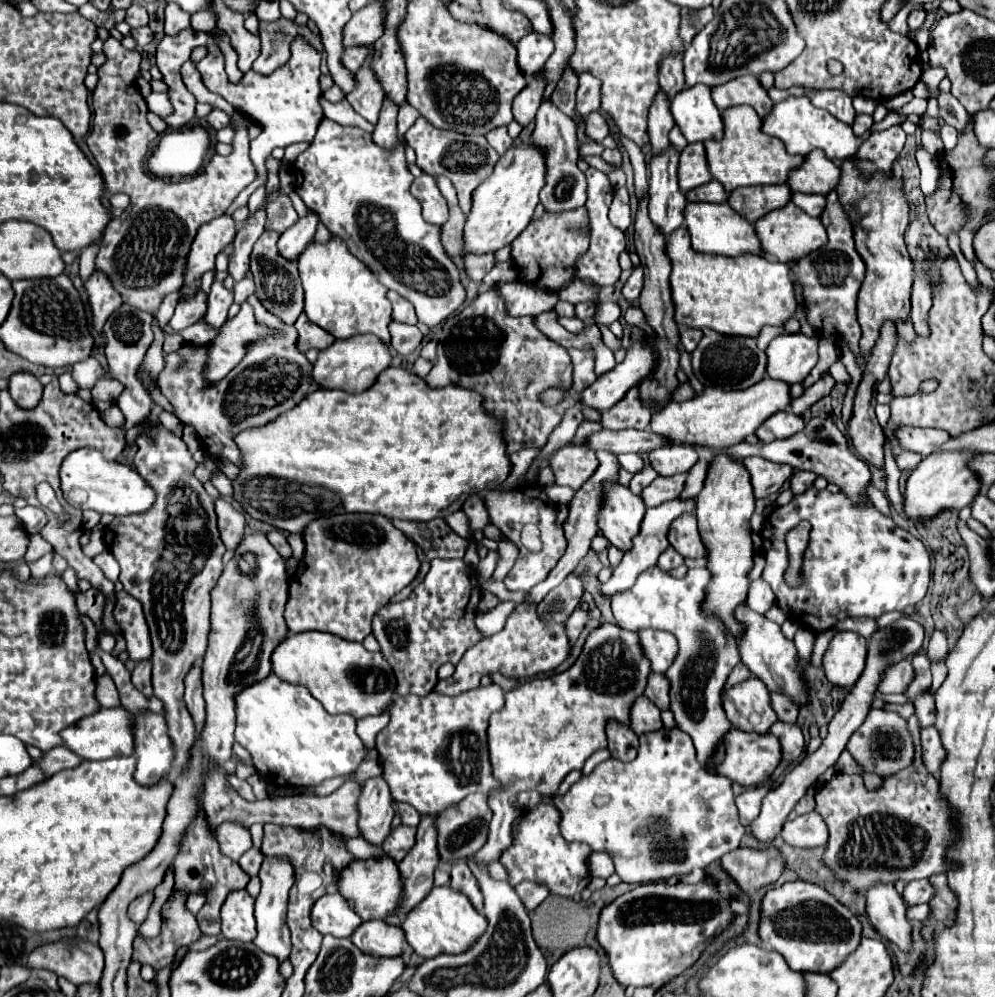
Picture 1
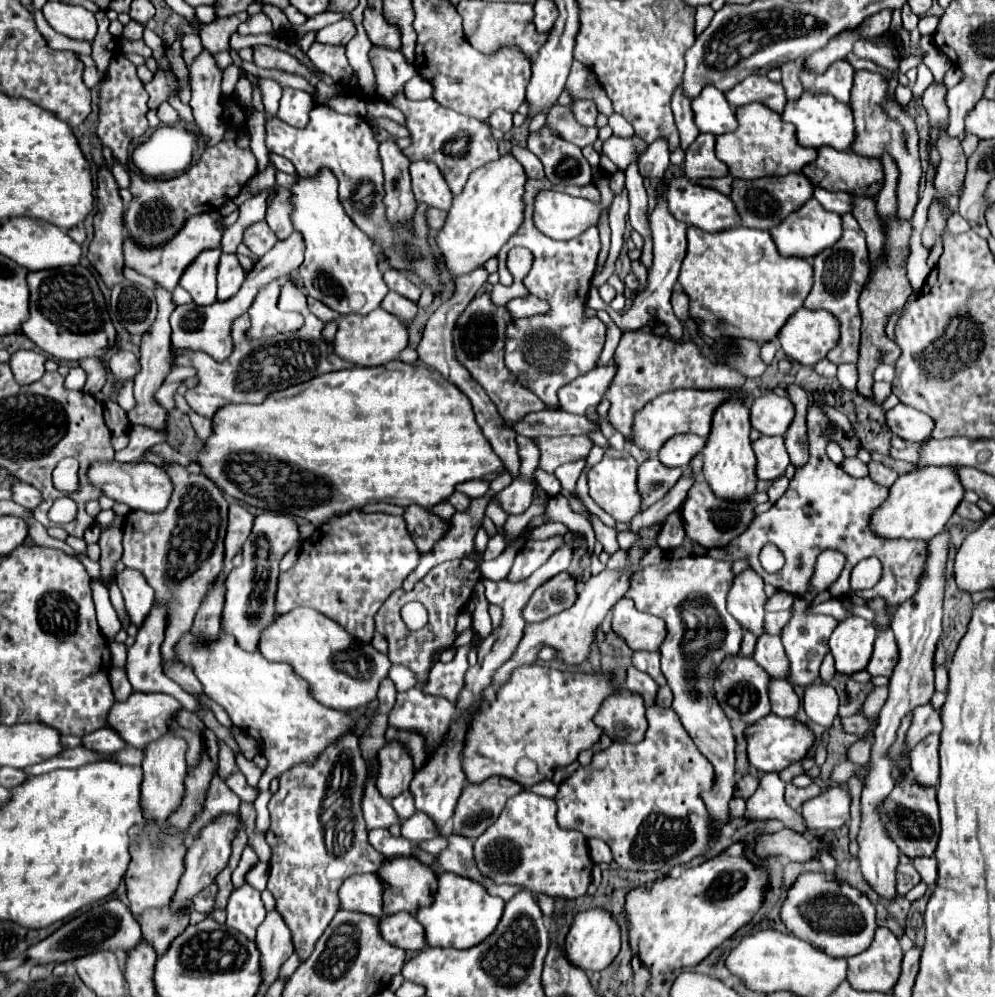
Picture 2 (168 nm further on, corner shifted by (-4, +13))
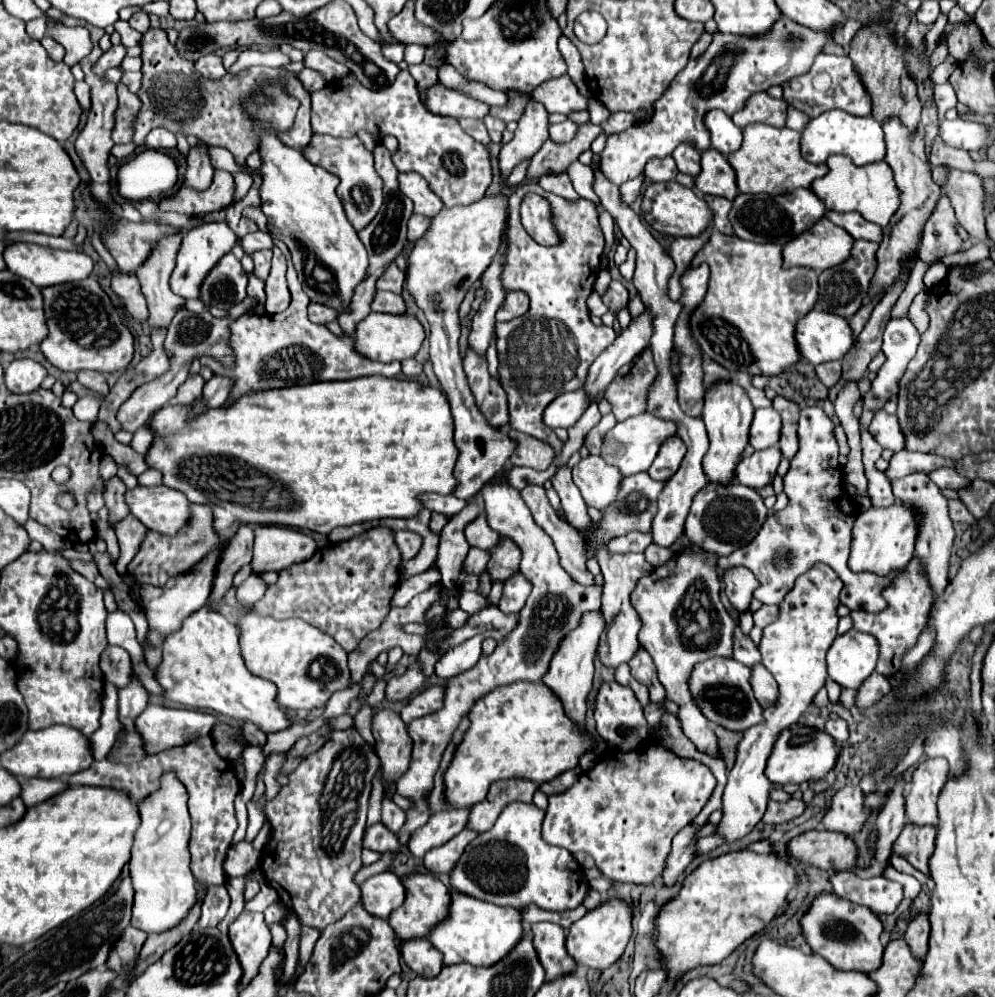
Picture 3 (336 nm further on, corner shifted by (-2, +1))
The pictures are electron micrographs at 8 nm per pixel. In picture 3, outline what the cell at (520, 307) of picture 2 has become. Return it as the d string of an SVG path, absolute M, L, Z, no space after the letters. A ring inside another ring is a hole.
M510 292L504 300L504 304L500 306L500 310L496 312L496 322L510 322L514 318L520 318L528 310L528 302L530 300L526 294Z

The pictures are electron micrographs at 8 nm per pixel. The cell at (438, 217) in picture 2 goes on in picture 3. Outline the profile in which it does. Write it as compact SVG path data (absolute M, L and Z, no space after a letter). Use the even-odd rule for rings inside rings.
M412 214L410 222L408 222L408 240L410 242L420 240L428 228L430 228L430 218L420 216L420 214Z

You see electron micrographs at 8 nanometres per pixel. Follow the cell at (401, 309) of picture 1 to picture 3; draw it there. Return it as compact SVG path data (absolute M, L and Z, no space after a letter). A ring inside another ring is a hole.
M396 264L388 266L384 276L380 276L376 288L378 290L388 290L388 292L394 292L394 294L402 294L402 290L404 290L404 272L400 272Z

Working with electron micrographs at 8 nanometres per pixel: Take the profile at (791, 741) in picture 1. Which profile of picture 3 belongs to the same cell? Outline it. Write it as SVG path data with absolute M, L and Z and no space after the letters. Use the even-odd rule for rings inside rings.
M764 666L752 668L752 688L754 688L756 700L764 708L776 704L776 700L778 700L778 684Z

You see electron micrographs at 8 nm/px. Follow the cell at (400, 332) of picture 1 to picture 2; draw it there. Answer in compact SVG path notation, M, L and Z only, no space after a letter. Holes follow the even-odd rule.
M390 290L390 292L386 294L386 298L382 300L380 306L386 308L390 314L402 318L404 322L410 322L410 320L416 316L416 312L418 312L418 308L416 308L414 302L406 300L404 296L400 296L400 294L394 292L394 290Z

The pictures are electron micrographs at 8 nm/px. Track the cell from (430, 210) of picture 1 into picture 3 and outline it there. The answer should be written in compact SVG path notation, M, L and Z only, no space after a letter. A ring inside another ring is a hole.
M408 172L408 174L400 174L398 176L400 182L400 190L414 202L414 212L434 218L442 208L442 200L430 190L428 182L416 174L416 172Z

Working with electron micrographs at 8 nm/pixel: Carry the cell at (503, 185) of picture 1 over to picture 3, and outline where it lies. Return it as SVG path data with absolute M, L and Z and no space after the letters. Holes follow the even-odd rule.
M502 192L494 196L482 196L468 206L444 208L438 216L432 218L432 228L424 234L424 238L416 242L414 250L408 256L410 264L406 268L408 292L416 298L416 304L424 310L430 322L430 360L452 408L456 424L454 440L460 448L460 460L454 468L454 476L456 480L460 480L460 488L456 488L454 496L460 496L464 500L470 500L490 478L494 478L506 466L512 452L518 448L518 442L510 438L508 428L496 428L488 424L484 414L476 408L476 400L470 392L458 352L458 308L468 288L484 274L484 270L492 264L492 258L502 246L506 230L506 208L508 198Z

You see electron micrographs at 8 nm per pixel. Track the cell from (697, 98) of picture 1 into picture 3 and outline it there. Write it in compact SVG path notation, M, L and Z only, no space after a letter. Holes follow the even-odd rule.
M710 110L704 116L704 126L710 132L712 148L722 152L724 156L740 148L740 144L742 144L742 130L722 110Z

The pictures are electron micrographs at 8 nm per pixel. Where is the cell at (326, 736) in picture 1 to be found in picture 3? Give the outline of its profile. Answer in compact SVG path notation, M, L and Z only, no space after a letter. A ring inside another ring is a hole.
M208 606L186 618L182 628L162 644L162 664L156 676L166 688L166 698L196 710L212 710L238 722L252 722L266 736L290 728L292 722L278 702L276 684L246 668L236 636L238 628Z

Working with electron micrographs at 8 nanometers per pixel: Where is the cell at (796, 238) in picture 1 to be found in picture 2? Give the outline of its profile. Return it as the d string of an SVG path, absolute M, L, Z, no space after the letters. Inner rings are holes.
M810 198L798 212L792 212L778 228L772 228L770 234L782 256L814 258L818 252L830 248L830 244L836 244L842 238L842 216L824 210L818 200Z

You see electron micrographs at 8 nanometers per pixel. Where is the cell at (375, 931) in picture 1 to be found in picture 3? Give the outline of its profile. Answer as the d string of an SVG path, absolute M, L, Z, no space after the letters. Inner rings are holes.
M426 938L404 940L400 944L400 954L402 954L404 962L408 964L408 968L412 972L416 972L418 976L432 978L442 968L440 952L436 952L436 948Z

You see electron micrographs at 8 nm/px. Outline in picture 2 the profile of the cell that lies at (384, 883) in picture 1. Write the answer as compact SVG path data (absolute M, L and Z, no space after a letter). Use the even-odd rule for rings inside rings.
M398 856L394 860L386 860L378 874L386 884L384 914L416 914L418 908L432 904L434 892L438 890L436 872L414 858Z

